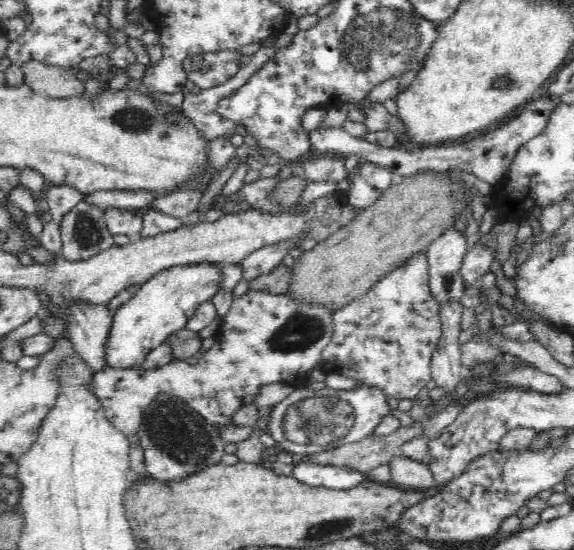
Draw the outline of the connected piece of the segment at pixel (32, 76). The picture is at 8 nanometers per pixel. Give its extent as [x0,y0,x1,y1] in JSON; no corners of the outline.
[20,61,84,98]

